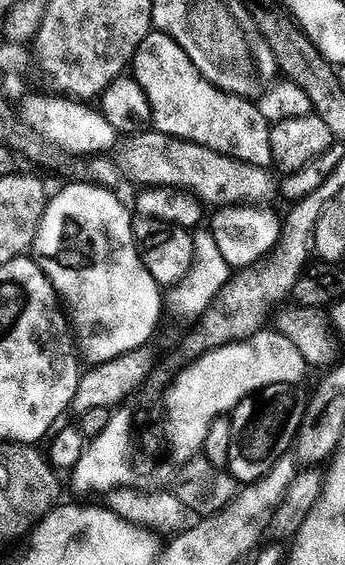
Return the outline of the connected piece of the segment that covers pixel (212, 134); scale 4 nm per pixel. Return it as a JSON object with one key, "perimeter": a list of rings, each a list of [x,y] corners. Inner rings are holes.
{"perimeter":[[[154,29],[148,33],[135,53],[133,78],[145,91],[145,97],[149,97],[154,130],[171,138],[184,139],[209,150],[215,150],[219,154],[228,155],[239,163],[266,169],[272,166],[271,146],[268,145],[271,136],[269,123],[263,119],[258,106],[251,105],[248,111],[223,111],[220,92],[194,67],[193,61],[186,56],[181,45],[173,37]]]}

